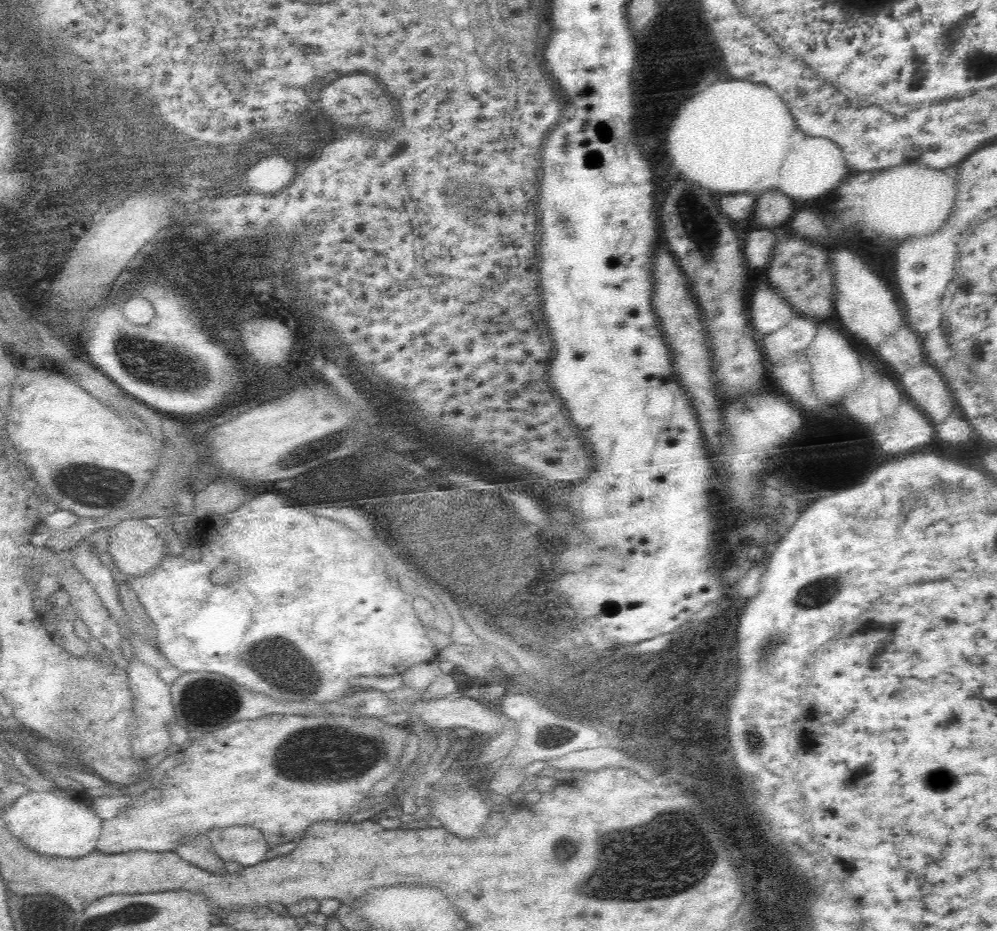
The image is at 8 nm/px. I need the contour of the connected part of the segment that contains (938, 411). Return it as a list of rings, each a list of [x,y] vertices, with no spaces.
[[[920,364],[900,376],[902,393],[904,398],[914,404],[916,410],[922,414],[935,426],[942,424],[957,410],[954,408],[954,400],[946,381],[940,378],[938,370],[932,366]]]

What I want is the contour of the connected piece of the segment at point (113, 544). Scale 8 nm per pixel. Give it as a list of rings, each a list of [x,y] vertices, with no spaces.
[[[122,520],[108,527],[104,534],[116,570],[127,576],[139,575],[155,568],[167,556],[158,533],[142,520]]]

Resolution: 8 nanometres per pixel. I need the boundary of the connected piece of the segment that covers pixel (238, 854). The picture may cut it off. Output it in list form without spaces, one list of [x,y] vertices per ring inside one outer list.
[[[232,826],[230,829],[215,829],[206,834],[211,842],[214,852],[224,862],[237,862],[239,865],[249,867],[257,865],[263,860],[268,845],[260,830],[248,826]]]

